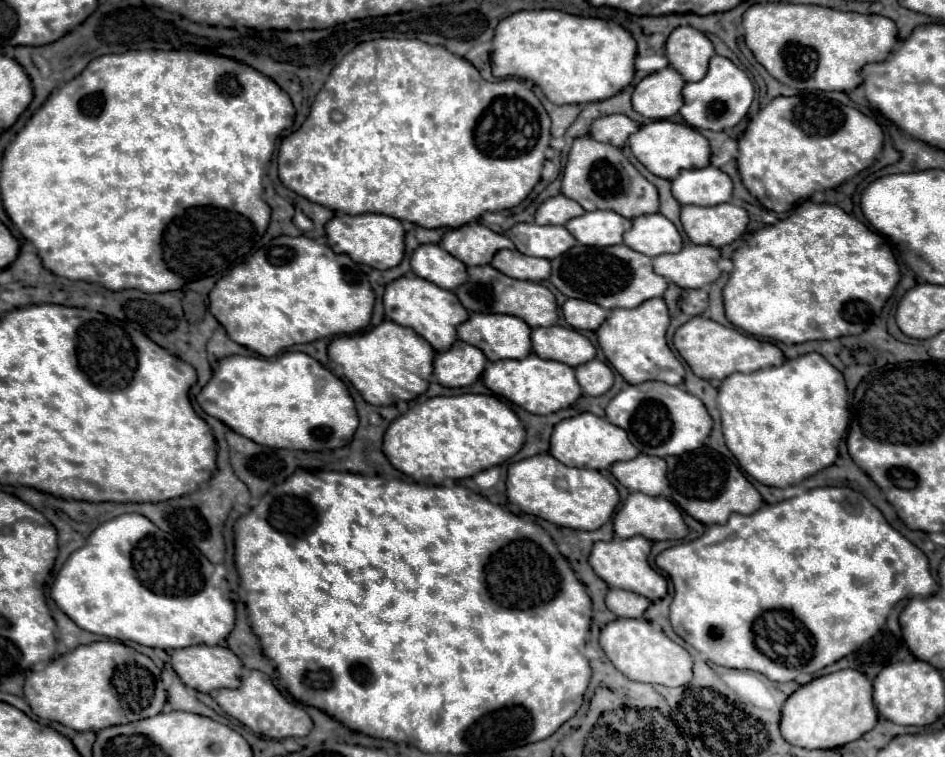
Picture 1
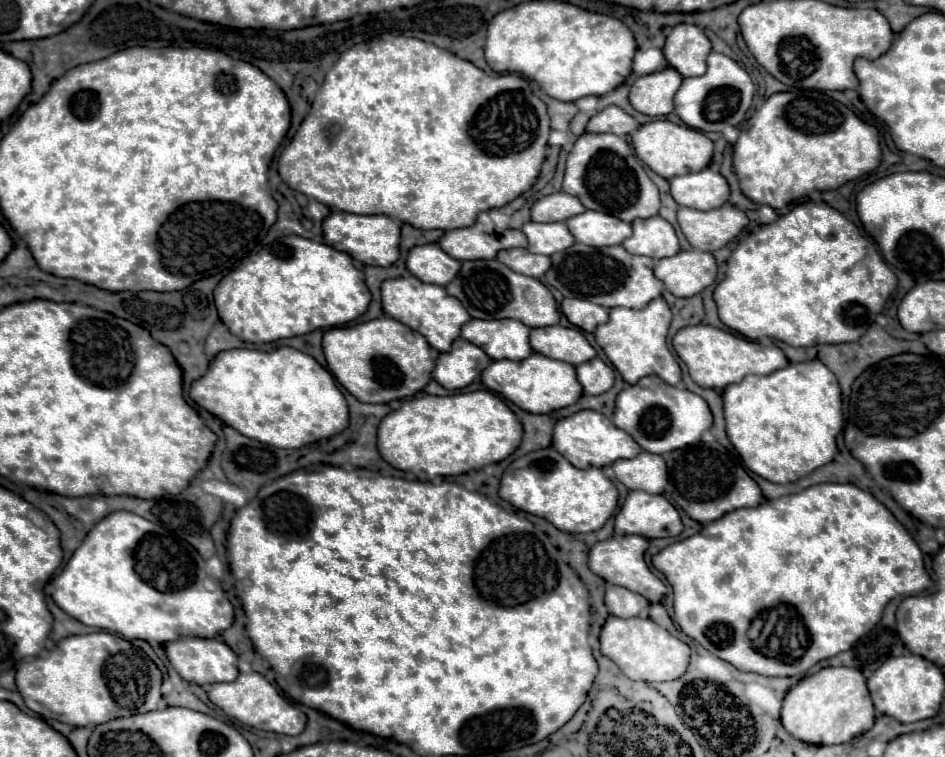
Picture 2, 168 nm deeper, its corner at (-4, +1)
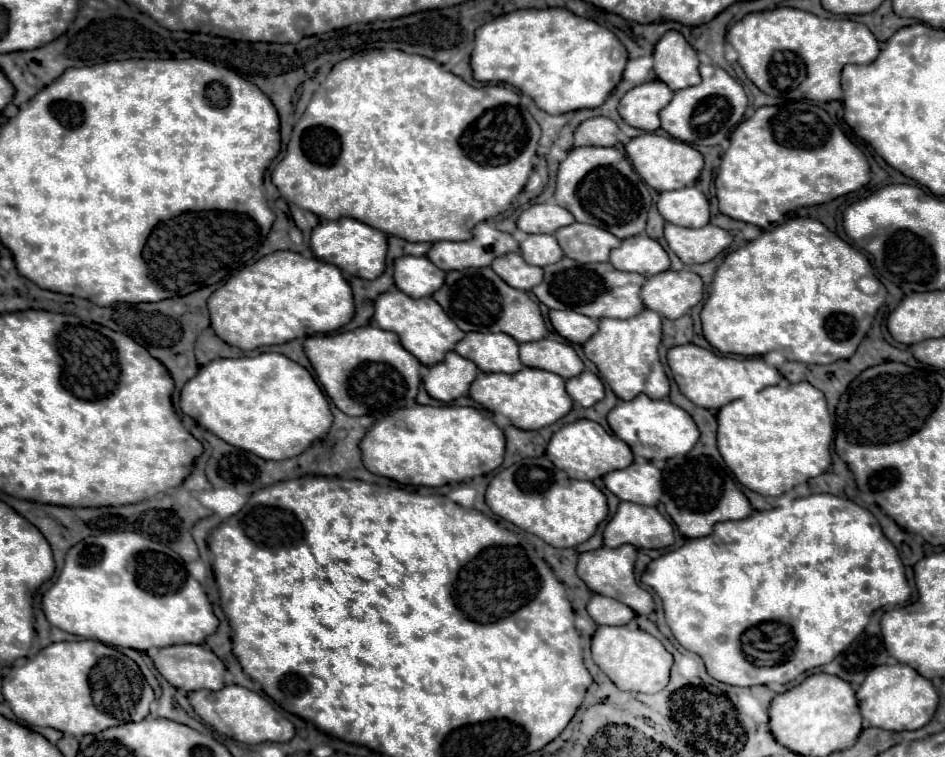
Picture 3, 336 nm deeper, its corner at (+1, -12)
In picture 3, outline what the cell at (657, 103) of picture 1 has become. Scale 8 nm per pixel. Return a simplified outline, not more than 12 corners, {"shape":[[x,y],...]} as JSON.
{"shape":[[659,80],[631,88],[621,118],[653,132],[673,90]]}

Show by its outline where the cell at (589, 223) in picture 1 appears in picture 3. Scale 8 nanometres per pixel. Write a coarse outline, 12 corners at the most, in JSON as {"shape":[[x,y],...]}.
{"shape":[[581,222],[559,228],[565,256],[607,262],[621,246],[611,232]]}

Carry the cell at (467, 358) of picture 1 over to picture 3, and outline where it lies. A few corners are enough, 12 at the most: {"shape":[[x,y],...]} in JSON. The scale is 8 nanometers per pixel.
{"shape":[[447,352],[423,386],[439,402],[467,394],[479,368]]}

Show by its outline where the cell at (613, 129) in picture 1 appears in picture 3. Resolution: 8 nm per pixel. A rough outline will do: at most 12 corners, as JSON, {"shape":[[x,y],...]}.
{"shape":[[589,118],[575,130],[573,146],[615,146],[619,126]]}

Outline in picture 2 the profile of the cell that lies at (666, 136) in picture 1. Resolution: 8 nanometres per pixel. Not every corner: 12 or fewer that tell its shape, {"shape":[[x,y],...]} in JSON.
{"shape":[[650,121],[632,135],[636,157],[664,179],[708,167],[702,131]]}

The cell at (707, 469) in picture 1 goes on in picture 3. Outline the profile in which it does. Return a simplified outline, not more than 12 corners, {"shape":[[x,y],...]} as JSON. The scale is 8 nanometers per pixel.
{"shape":[[713,458],[663,468],[663,504],[687,538],[753,508]]}

